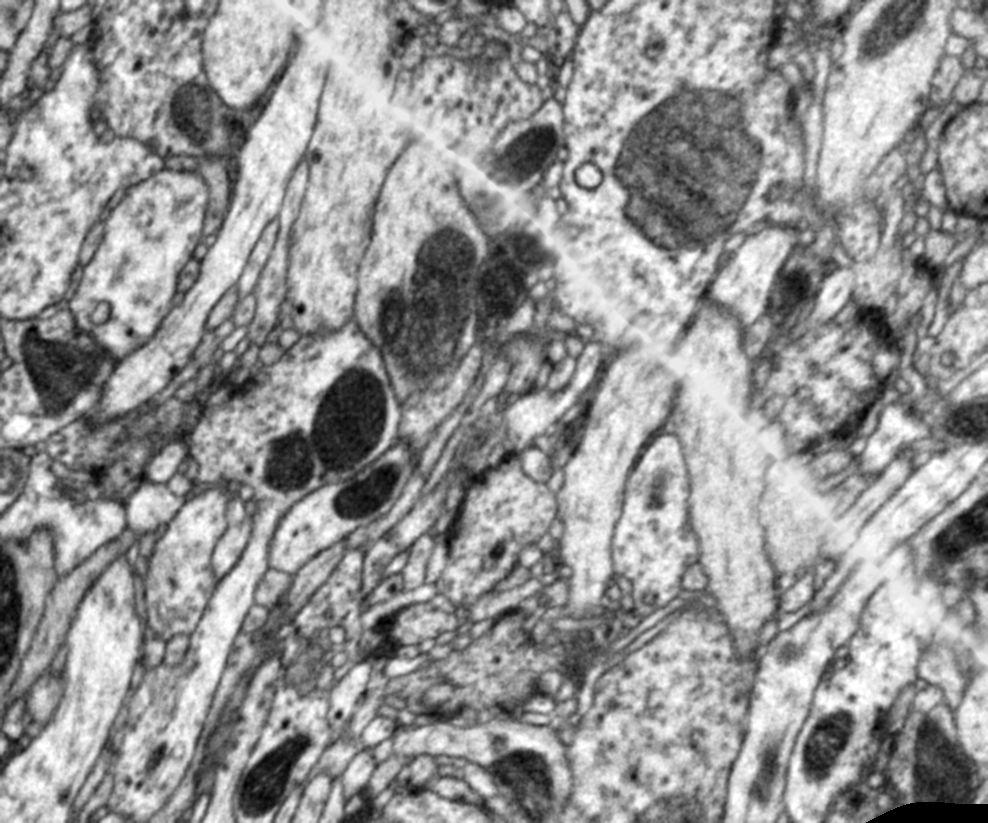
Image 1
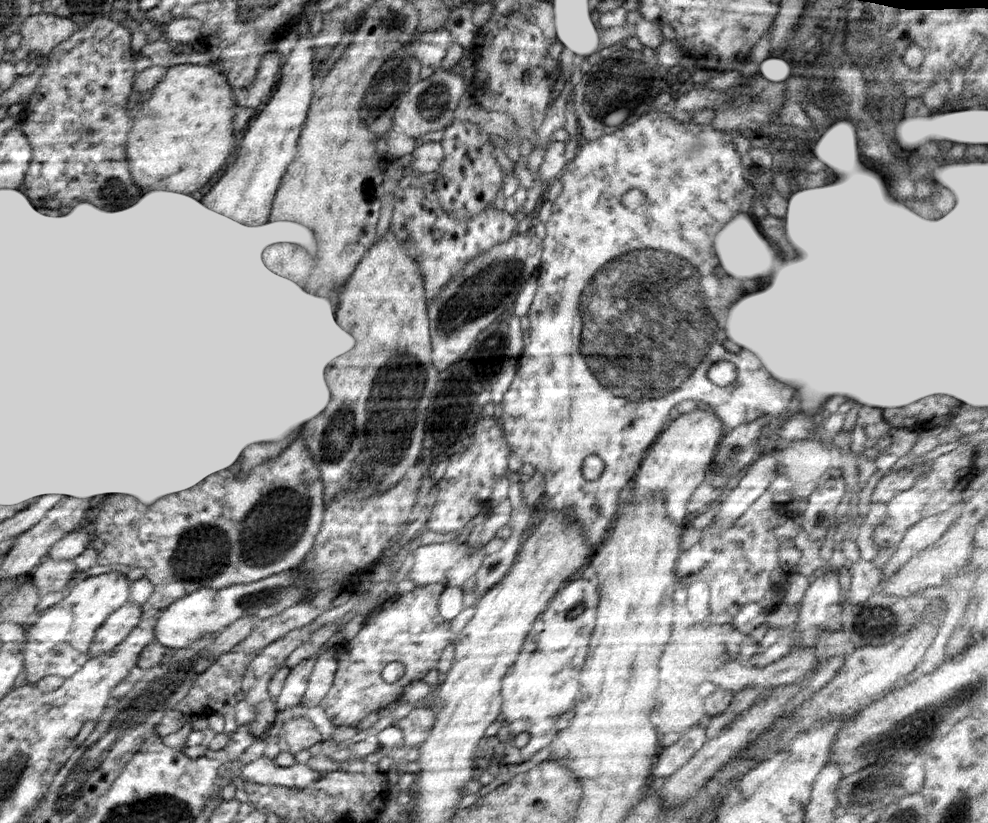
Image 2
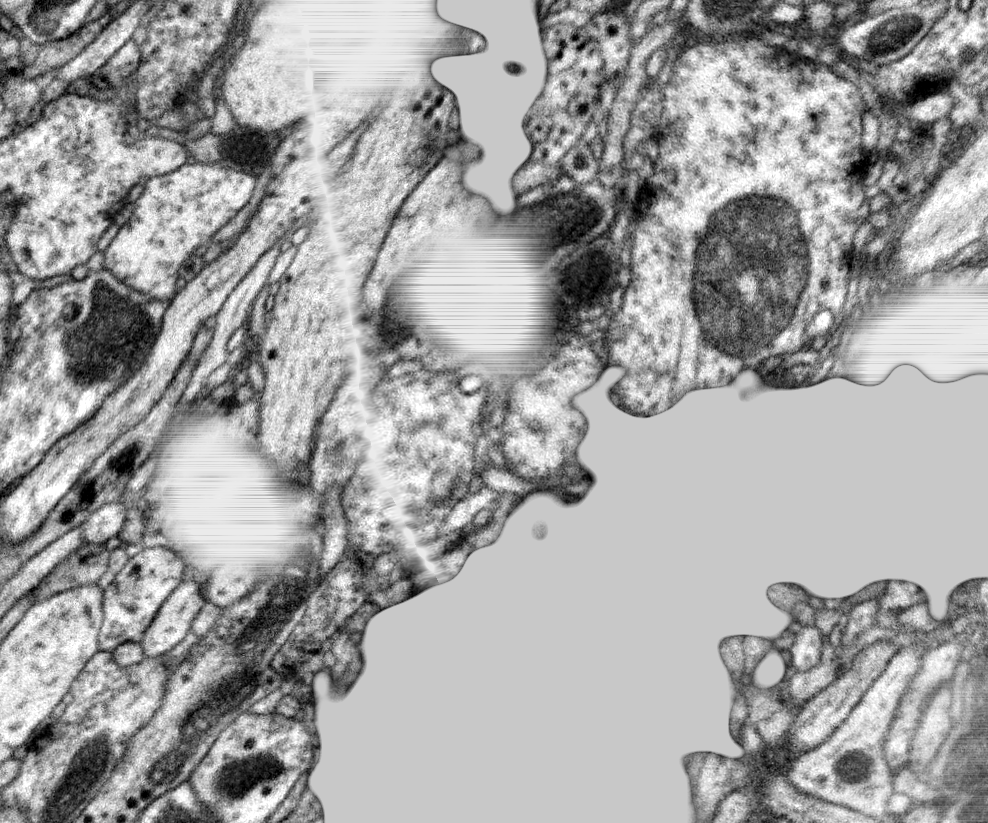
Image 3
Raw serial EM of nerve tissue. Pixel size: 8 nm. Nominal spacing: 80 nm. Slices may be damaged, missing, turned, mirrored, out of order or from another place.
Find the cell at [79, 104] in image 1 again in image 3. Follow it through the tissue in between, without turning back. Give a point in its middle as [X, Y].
[71, 172]

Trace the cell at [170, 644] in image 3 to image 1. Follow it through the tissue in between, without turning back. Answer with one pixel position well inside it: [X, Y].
[227, 554]

